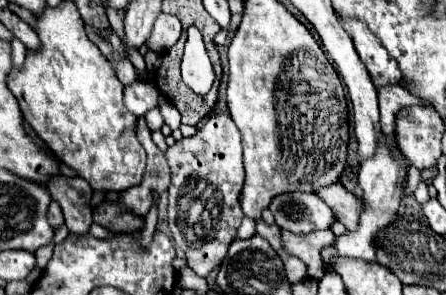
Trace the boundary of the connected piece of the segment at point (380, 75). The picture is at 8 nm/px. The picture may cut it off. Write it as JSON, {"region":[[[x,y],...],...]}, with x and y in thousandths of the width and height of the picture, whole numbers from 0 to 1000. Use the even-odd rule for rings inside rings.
{"region":[[[760,61],[760,75],[769,81],[769,95],[791,129],[796,169],[809,190],[814,217],[823,224],[836,285],[845,298],[868,292],[868,285],[895,285],[899,278],[899,244],[890,231],[890,210],[854,156],[854,142],[841,129],[841,115],[818,81],[809,81],[800,68]]]}

